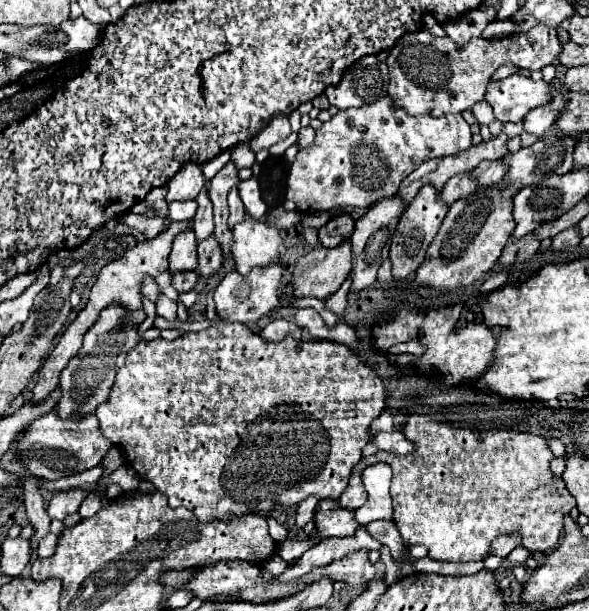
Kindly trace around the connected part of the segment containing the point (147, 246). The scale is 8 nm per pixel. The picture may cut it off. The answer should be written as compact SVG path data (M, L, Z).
M172 222L168 230L160 232L156 238L152 240L146 240L142 244L136 244L134 248L130 248L120 260L114 260L110 262L108 266L102 268L92 292L90 292L90 298L88 298L88 304L84 306L84 310L78 314L78 318L68 326L68 330L60 336L60 342L58 346L54 348L54 352L50 354L50 358L42 364L42 370L38 374L38 382L34 386L34 394L30 398L32 404L38 404L42 400L46 400L58 386L58 378L60 378L60 372L64 370L66 362L78 352L78 346L82 346L82 338L86 334L86 330L98 320L98 314L110 304L110 302L120 302L124 304L126 308L130 310L140 310L142 308L142 300L140 300L140 286L142 286L142 280L144 276L158 276L160 272L168 270L168 254L170 254L170 248L172 248L172 238L176 238L178 230L184 230L186 224L192 224L192 222Z

